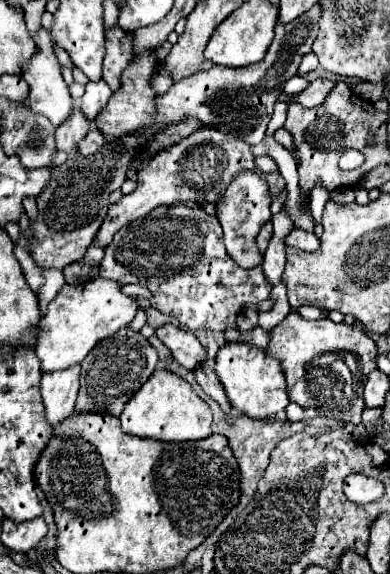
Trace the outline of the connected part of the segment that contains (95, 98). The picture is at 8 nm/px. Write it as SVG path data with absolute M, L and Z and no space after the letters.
M105 80L89 82L85 86L85 96L81 98L81 110L89 120L95 120L95 116L101 112L101 108L109 102L113 96L111 88L105 84Z

